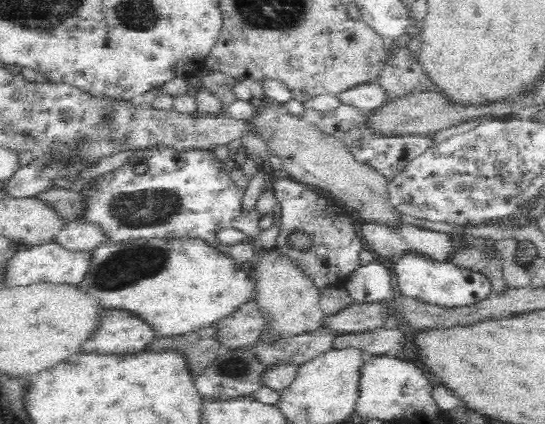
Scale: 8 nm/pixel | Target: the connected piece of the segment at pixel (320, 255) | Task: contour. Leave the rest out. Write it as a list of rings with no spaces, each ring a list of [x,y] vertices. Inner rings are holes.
[[[271,173],[268,186],[280,203],[282,213],[281,234],[276,238],[275,248],[281,255],[290,255],[291,259],[298,261],[305,275],[313,279],[317,290],[343,287],[349,281],[351,273],[362,265],[361,253],[364,245],[359,228],[360,220],[331,195],[282,174]],[[295,232],[309,236],[307,249],[296,249],[292,246],[290,235]]]

